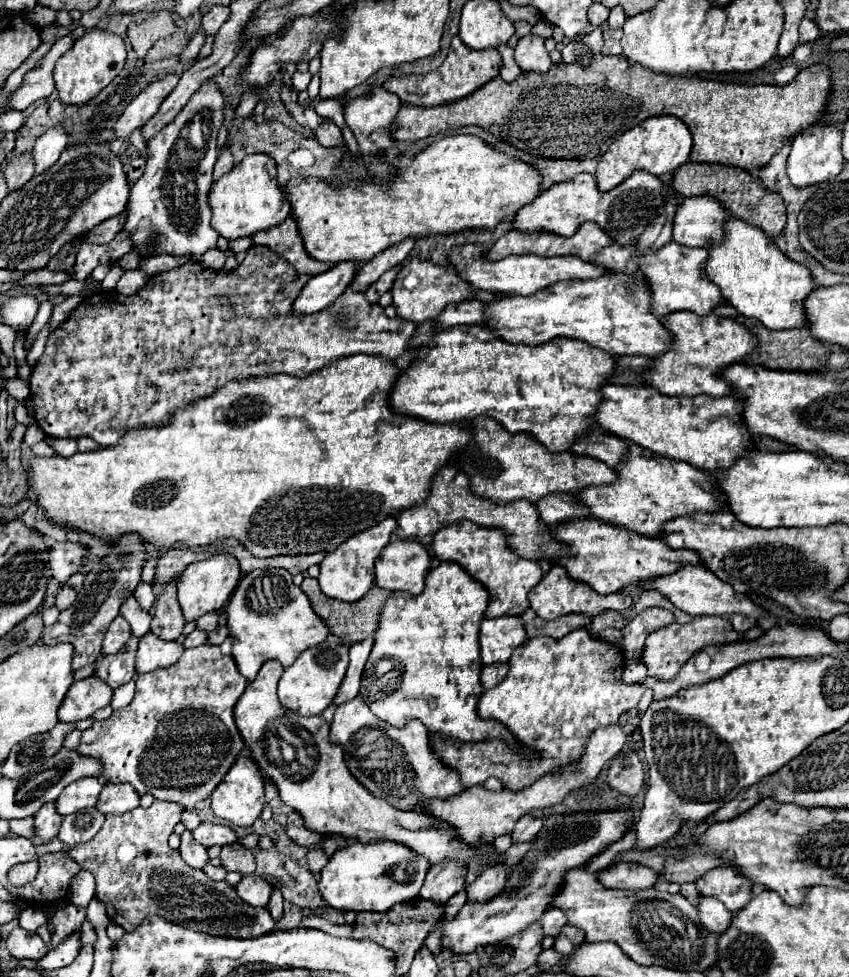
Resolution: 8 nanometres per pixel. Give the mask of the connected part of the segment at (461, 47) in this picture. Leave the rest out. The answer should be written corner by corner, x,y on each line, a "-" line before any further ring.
455,36
451,40
451,50
439,70
435,70
431,74
423,74
423,76
419,76
419,74
399,76
399,78
393,76
383,82
383,88
397,94
403,104
429,108
429,106
449,104
449,102
455,102
455,100
461,100
469,94
473,94
475,90
479,90
483,84
487,84
489,80
493,80
497,76
499,66
501,66
501,54
497,54
495,48
471,50
461,42
459,36

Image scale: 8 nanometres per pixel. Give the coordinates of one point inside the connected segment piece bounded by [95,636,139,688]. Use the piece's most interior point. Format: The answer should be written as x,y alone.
117,669

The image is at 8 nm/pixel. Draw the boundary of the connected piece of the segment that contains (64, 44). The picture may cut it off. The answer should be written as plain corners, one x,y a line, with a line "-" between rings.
65,34
65,36
57,38
55,44
51,46
51,50
35,64
35,68
25,74
21,88
15,94
11,94
9,108
25,110
35,100
51,96
55,92
55,84
53,84
53,68
55,68
55,62
73,44
75,44
75,36
73,34

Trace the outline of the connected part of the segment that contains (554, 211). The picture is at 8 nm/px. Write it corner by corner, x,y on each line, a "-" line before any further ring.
643,170
633,172
625,182
621,182
609,192
599,192
595,178
591,174
581,174
565,184
557,184
543,190
533,202
529,202
525,208
521,208
521,212
517,212
513,226
515,230
525,232
551,230
559,236
573,236
581,224
591,220
597,222
613,242
629,246
645,232
645,228
651,224
651,218
659,214
665,202
667,192
661,178

